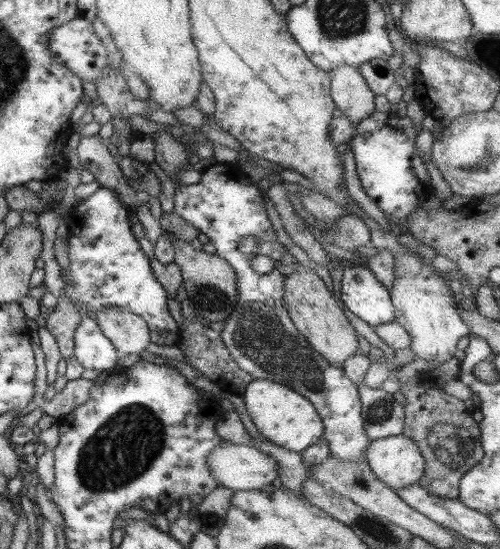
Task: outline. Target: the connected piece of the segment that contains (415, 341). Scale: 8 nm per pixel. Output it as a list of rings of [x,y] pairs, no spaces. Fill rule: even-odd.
[[[405,247],[403,253],[399,253],[394,257],[394,281],[389,292],[389,296],[394,306],[394,320],[404,328],[404,331],[409,335],[409,348],[418,359],[424,359],[428,363],[438,363],[438,361],[448,361],[454,357],[456,353],[456,343],[458,340],[465,339],[470,333],[469,327],[458,317],[455,310],[456,304],[451,296],[451,290],[447,286],[448,281],[444,281],[434,275],[431,270],[431,262],[424,266],[419,260],[417,254]]]

